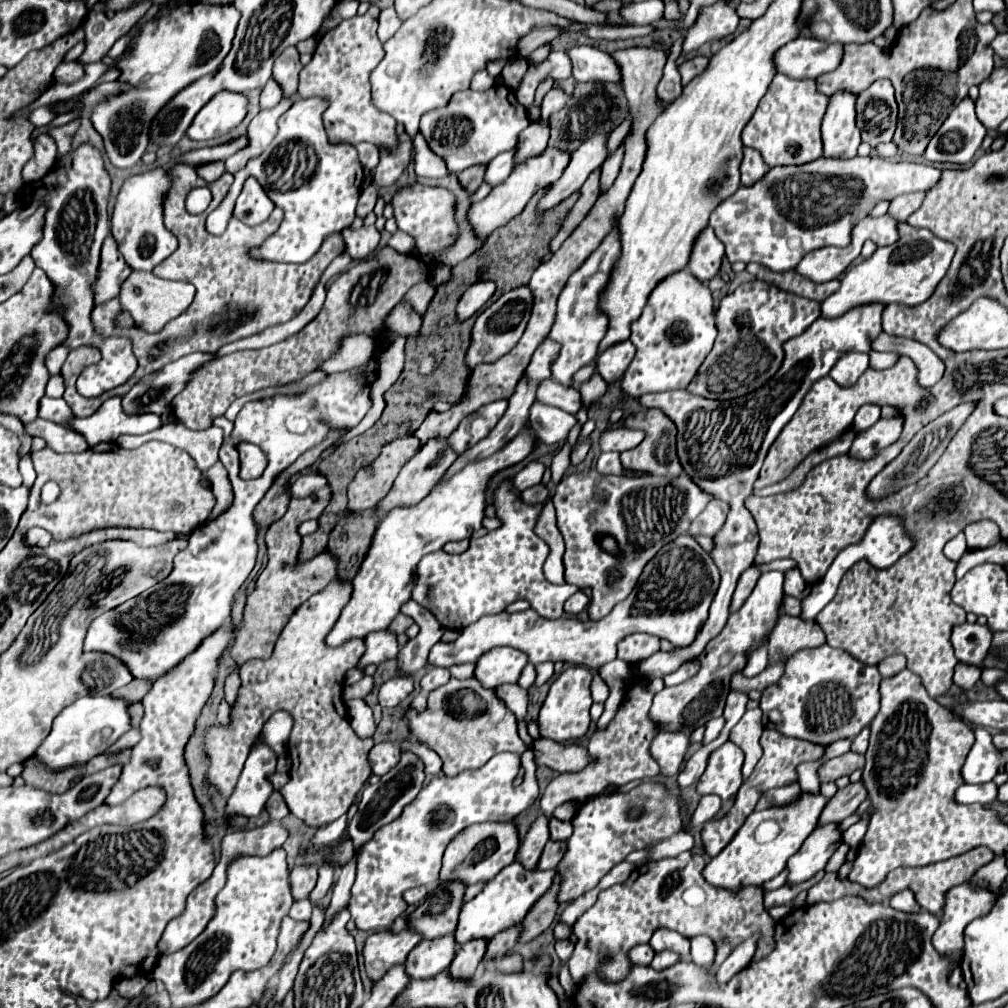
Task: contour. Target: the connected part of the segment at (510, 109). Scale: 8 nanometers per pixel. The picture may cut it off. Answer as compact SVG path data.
M492 86L486 92L458 92L452 96L448 106L426 112L420 122L420 130L430 148L446 160L446 166L452 174L458 174L468 166L488 164L494 156L512 150L520 132L528 126L528 110L516 100L508 86Z

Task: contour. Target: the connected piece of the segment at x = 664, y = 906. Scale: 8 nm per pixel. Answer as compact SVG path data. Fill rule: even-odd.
M688 852L688 856L674 856L652 862L638 868L638 874L632 874L623 884L616 884L604 890L598 896L598 902L574 924L576 948L572 958L568 960L570 974L578 984L590 970L608 970L606 978L624 978L630 968L628 950L636 944L646 944L656 928L670 928L680 932L686 938L694 938L698 934L710 936L716 946L716 966L720 966L730 952L748 940L754 934L760 934L758 948L754 952L752 962L768 956L774 950L774 920L768 916L762 902L762 888L748 886L738 894L730 894L728 890L718 890L710 886L702 878L702 868L706 860L700 854ZM688 886L700 886L706 890L708 898L704 906L692 908L682 900L682 892ZM604 958L620 958L620 970L616 970L616 962L608 966L600 966Z

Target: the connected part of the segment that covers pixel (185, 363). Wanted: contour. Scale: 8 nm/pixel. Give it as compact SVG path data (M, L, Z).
M194 352L164 366L156 374L146 374L122 398L122 410L126 414L164 414L172 398L186 386L190 372L212 358L216 356Z

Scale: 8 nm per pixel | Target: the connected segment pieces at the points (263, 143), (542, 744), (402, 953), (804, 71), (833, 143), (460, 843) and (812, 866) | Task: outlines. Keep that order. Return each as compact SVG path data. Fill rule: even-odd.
M282 98L280 104L272 110L262 110L248 126L248 146L240 148L236 154L232 154L228 160L226 160L226 170L228 172L238 172L246 166L248 160L260 156L268 146L270 142L274 140L276 132L278 132L278 118L292 106L292 100L286 100Z
M538 738L532 742L536 766L550 766L558 772L580 770L586 764L586 748L582 746L562 746L552 740Z
M402 930L398 934L394 932L376 932L370 934L364 944L364 964L366 974L372 982L378 982L392 966L404 964L410 950L420 942L420 934L412 930Z
M794 38L784 44L772 58L778 74L794 80L816 78L840 66L844 56L842 44L828 44L814 38Z
M838 90L830 96L824 122L822 140L824 156L854 158L860 146L860 130L856 126L856 96L850 90Z
M486 822L486 824L470 826L466 830L462 830L448 844L448 848L444 852L444 862L442 862L438 884L452 882L452 880L464 882L466 886L472 886L478 882L490 882L502 868L506 868L514 862L518 844L520 844L520 840L518 840L518 830L516 830L514 822L506 822L506 824Z
M828 824L822 828L816 828L802 848L788 860L788 886L802 884L810 878L814 878L816 872L824 870L828 858L834 854L834 850L842 844L842 836L836 830L836 824Z

